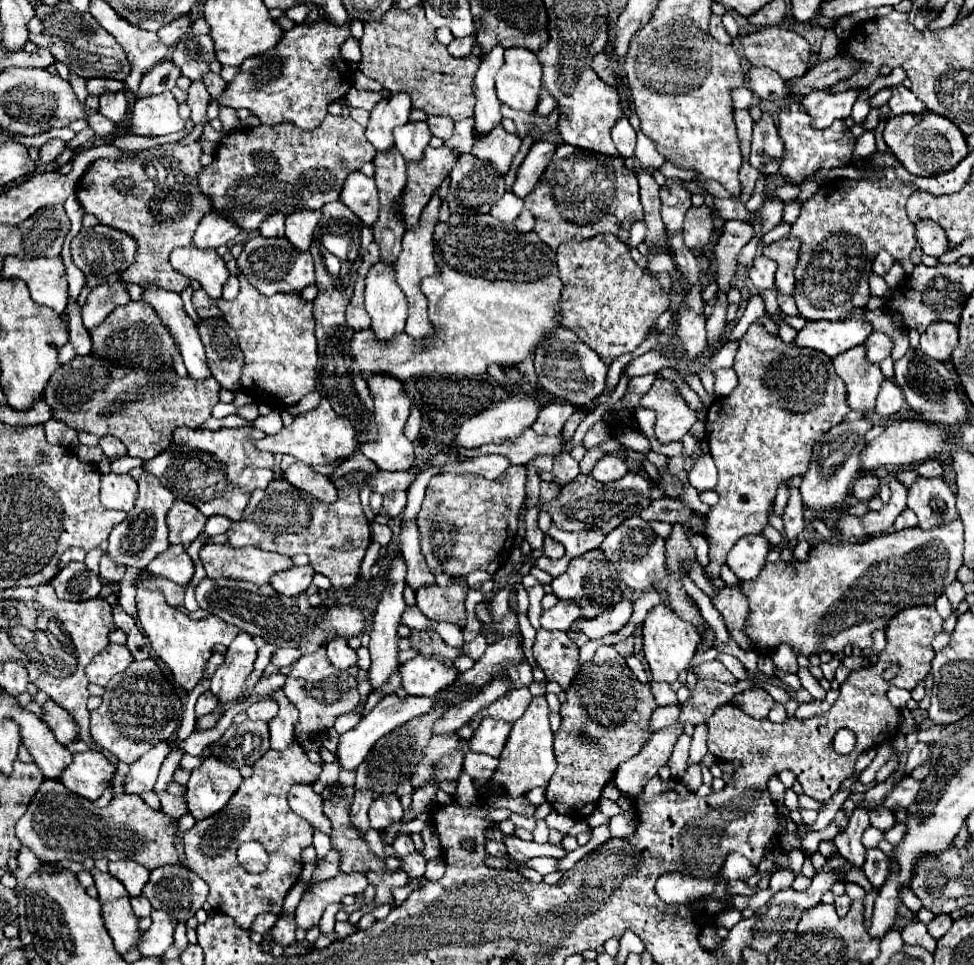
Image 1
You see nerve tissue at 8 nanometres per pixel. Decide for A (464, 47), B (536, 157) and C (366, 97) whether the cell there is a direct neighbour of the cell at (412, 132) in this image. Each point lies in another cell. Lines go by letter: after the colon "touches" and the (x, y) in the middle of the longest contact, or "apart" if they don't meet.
A: apart
B: apart
C: apart

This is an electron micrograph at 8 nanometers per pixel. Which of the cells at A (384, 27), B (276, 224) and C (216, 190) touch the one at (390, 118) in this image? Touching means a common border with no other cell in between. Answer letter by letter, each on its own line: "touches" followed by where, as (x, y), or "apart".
A: touches (406, 93)
B: apart
C: touches (369, 141)

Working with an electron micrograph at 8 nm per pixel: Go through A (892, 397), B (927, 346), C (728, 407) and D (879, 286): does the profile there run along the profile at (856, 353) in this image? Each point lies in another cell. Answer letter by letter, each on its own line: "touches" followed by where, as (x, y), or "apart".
A: touches (877, 395)
B: apart
C: touches (843, 382)
D: apart

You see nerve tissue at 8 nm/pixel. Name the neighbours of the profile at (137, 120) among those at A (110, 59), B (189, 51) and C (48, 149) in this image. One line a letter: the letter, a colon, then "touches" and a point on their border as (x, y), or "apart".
A: apart
B: apart
C: apart

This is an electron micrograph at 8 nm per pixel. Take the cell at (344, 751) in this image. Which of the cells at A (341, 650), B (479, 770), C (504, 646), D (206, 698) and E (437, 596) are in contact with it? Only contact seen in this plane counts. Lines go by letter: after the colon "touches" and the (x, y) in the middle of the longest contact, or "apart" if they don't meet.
A: apart
B: apart
C: touches (468, 684)
D: apart
E: apart

